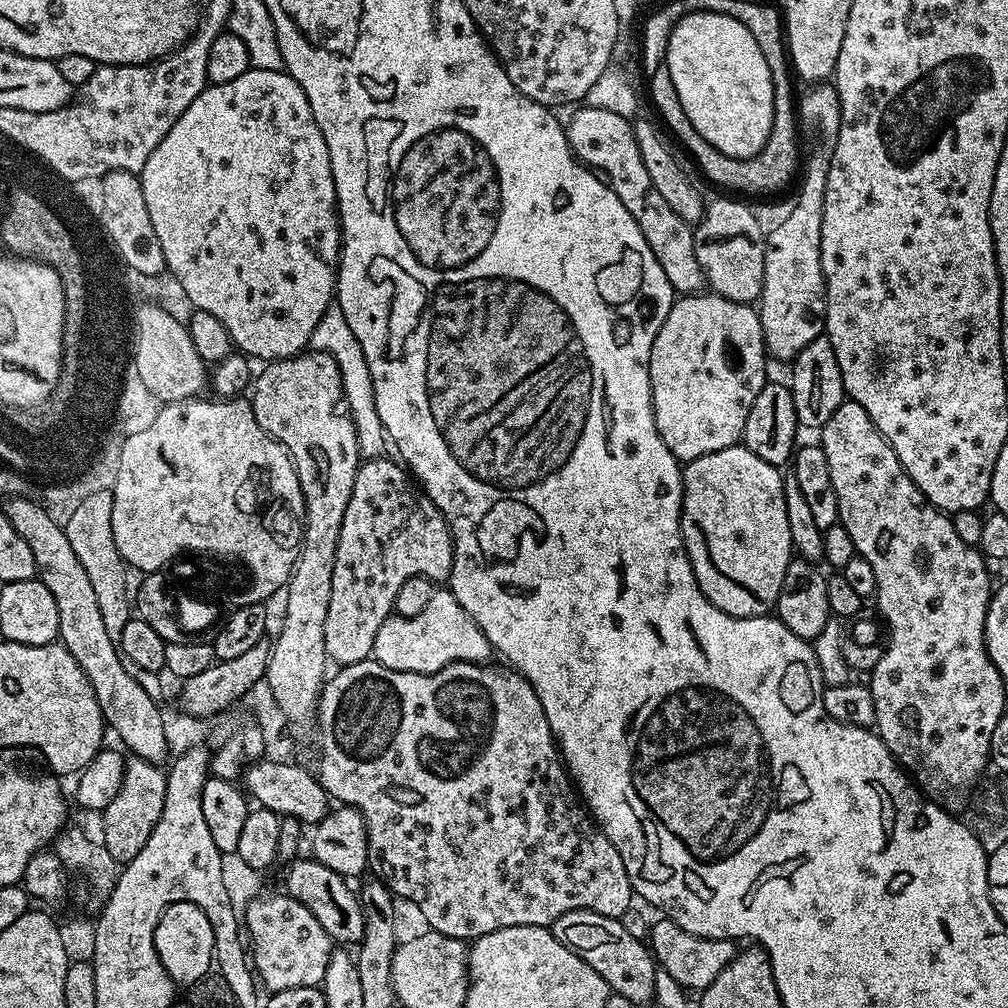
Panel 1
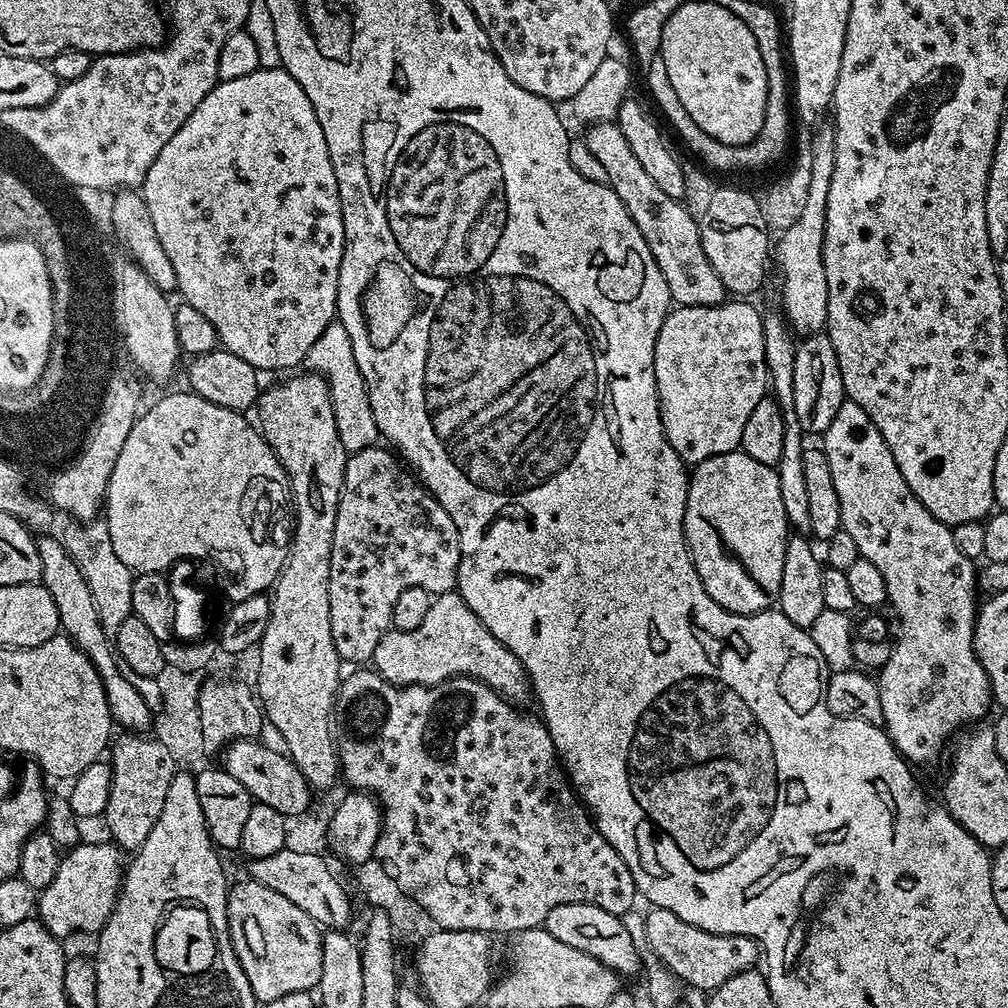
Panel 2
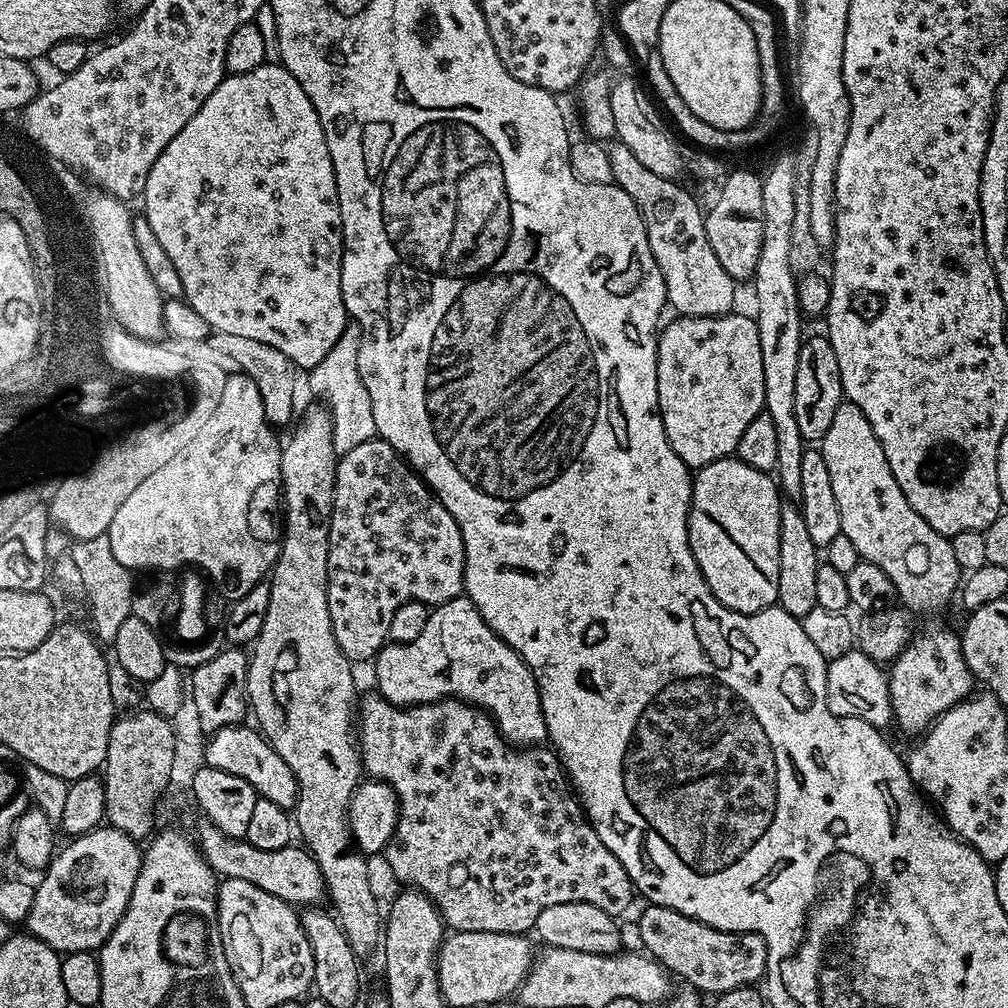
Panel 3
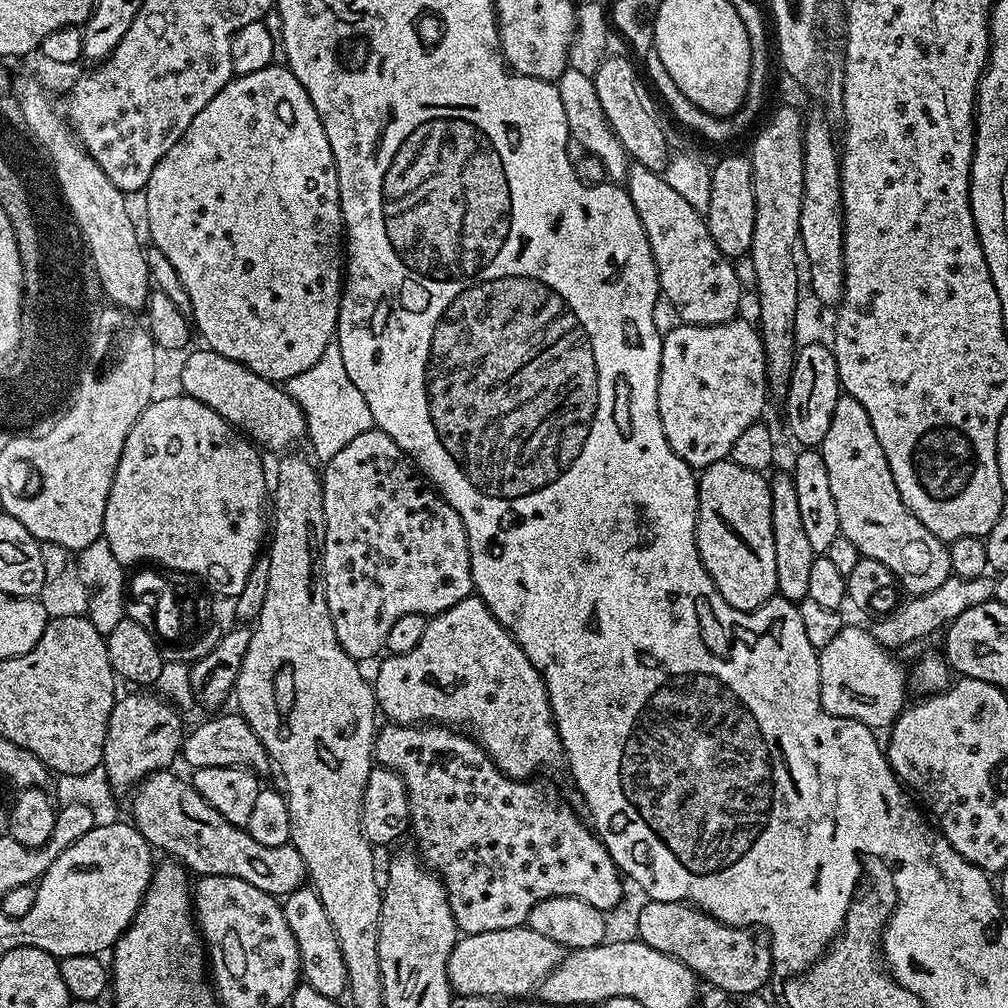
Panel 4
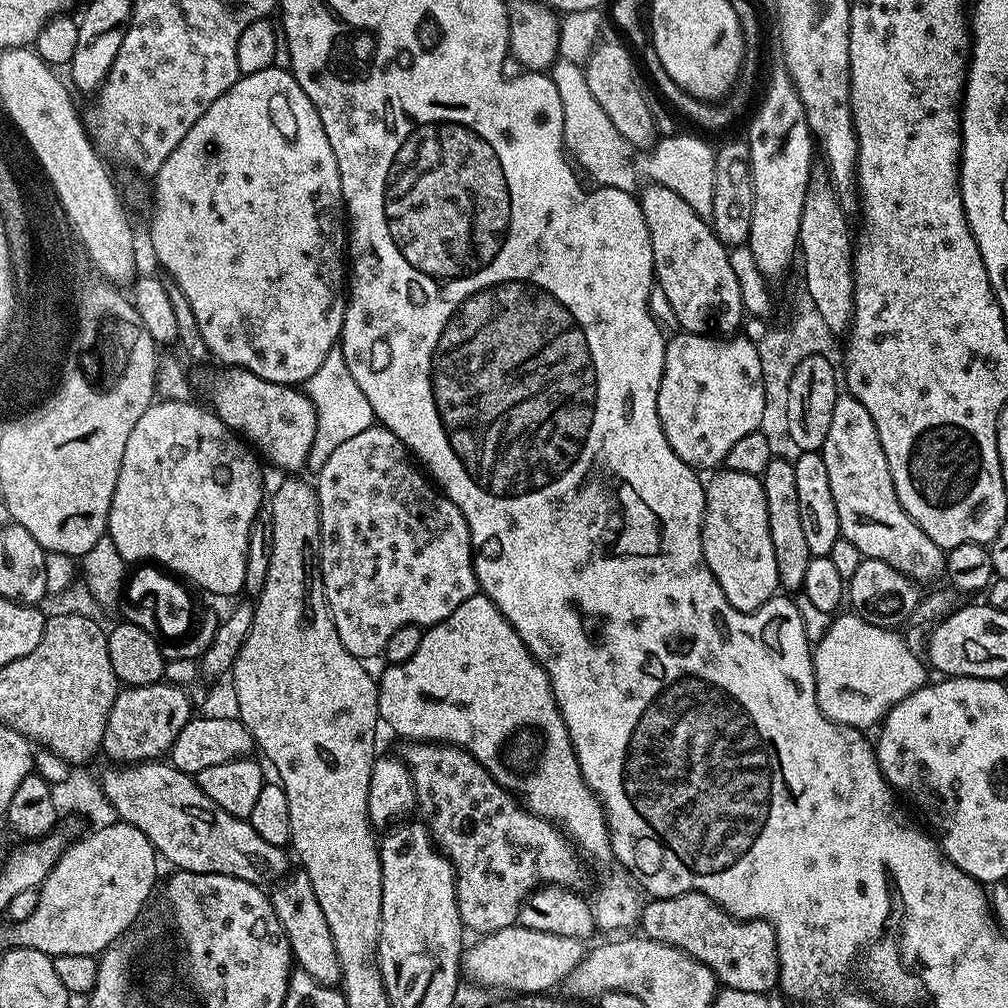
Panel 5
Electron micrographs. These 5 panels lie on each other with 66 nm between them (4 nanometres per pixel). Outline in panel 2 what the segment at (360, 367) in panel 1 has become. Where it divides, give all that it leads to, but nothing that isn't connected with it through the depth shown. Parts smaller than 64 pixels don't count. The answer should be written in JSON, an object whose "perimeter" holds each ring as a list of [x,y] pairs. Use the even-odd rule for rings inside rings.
{"perimeter":[[[332,321],[330,326],[310,346],[307,352],[305,365],[312,370],[317,370],[328,382],[331,390],[331,404],[334,406],[335,424],[338,426],[339,438],[349,453],[359,449],[373,447],[380,438],[377,424],[374,422],[373,410],[370,408],[369,392],[365,388],[365,380],[354,362],[353,347],[350,336],[340,321]]]}

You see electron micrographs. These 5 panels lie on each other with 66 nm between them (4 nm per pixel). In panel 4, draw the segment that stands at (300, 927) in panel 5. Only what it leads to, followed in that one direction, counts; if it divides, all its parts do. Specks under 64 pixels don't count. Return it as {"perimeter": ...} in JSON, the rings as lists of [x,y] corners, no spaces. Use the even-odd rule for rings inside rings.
{"perimeter":[[[311,886],[295,888],[289,896],[283,897],[282,907],[286,914],[286,924],[290,926],[290,932],[298,942],[303,979],[320,994],[326,994],[326,998],[340,1000],[343,992],[350,988],[346,958],[342,958],[342,946],[338,946],[334,926],[330,926],[326,906],[322,906],[316,889]]]}

